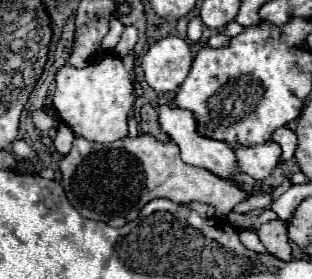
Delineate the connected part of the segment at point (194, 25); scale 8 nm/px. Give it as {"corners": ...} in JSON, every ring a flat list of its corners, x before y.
{"corners":[[196,16,196,18,192,18,190,24,188,24,188,40,190,40,192,44,198,44,200,38,202,38,202,20]]}

